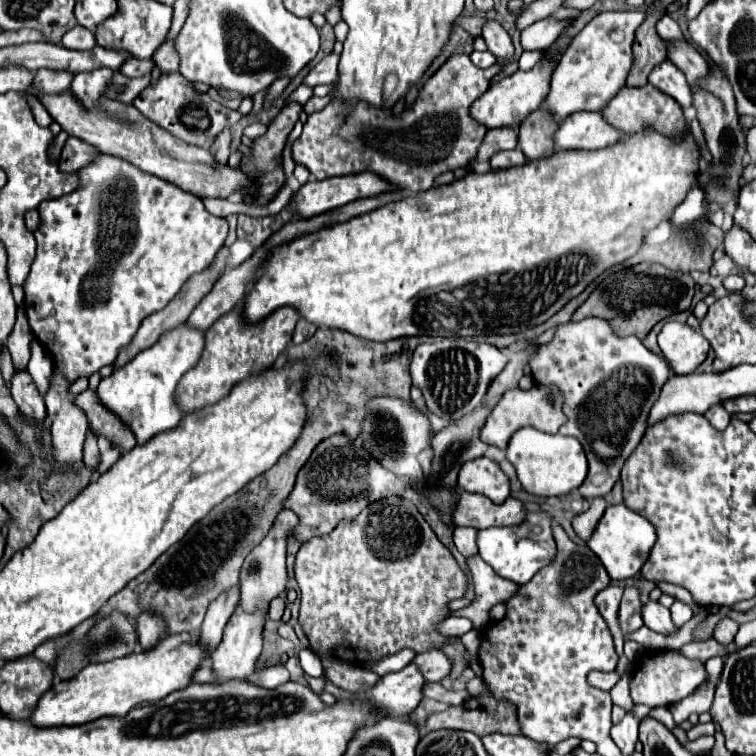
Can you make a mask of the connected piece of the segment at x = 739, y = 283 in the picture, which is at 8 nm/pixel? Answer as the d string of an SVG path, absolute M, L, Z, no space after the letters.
M730 275L723 280L723 286L729 292L741 292L745 286L745 281L740 275Z

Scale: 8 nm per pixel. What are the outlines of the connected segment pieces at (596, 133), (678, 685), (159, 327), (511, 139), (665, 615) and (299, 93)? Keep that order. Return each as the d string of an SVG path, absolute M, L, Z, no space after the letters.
M575 112L559 122L559 130L555 132L555 148L557 150L599 150L611 144L621 142L625 136L617 128L613 128L601 112Z
M663 650L653 656L643 656L633 672L631 680L631 698L635 704L647 704L651 708L655 706L669 706L673 702L679 702L693 694L693 690L707 680L705 666L697 660L687 660L679 656L679 652Z
M223 246L223 248L219 250L219 256L215 258L215 264L211 264L211 268L207 268L207 270L203 270L203 272L191 276L191 280L187 280L187 284L185 284L185 286L181 288L181 292L171 300L171 304L167 304L167 308L163 308L161 312L155 312L155 314L147 316L147 320L143 320L143 324L139 326L139 330L137 330L137 334L131 338L131 342L129 342L123 350L119 350L119 356L117 356L115 364L113 364L113 370L119 370L119 366L131 362L131 360L135 358L135 354L139 354L141 350L151 348L155 342L159 342L159 338L161 338L165 332L169 332L169 330L177 328L179 324L187 322L187 318L189 318L189 314L193 312L193 308L201 302L201 298L203 298L207 292L211 292L211 288L213 288L213 284L215 284L215 280L217 280L217 276L219 276L219 270L225 266L227 256L229 256L229 248Z
M499 128L499 130L489 130L483 138L483 144L479 146L477 156L469 162L469 168L463 168L465 172L475 170L475 164L479 162L489 162L493 154L501 150L513 150L517 148L517 132L513 128Z
M653 600L643 606L643 622L645 622L647 628L651 628L659 634L665 634L665 636L675 634L679 630L679 626L675 626L673 620L671 620L669 608L665 608L665 606L661 606L659 602L653 602Z
M299 86L295 92L291 92L291 96L287 98L287 102L285 104L291 104L291 102L297 102L297 104L305 104L309 98L313 96L313 88L309 88L309 86Z

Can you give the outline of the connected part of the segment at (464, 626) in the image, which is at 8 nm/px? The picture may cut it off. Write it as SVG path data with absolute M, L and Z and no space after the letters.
M449 616L445 622L439 624L439 634L443 634L443 636L463 636L463 634L469 632L471 628L473 628L471 620Z

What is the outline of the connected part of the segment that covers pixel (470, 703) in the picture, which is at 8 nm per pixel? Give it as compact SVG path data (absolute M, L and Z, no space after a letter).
M485 684L485 690L473 698L469 698L467 702L463 702L461 706L449 706L445 712L435 712L427 718L425 722L425 732L431 730L441 730L441 728L451 728L451 730L469 730L477 736L485 736L485 734L521 734L519 722L517 722L517 708L507 702L507 700L499 700L493 696L491 688Z

